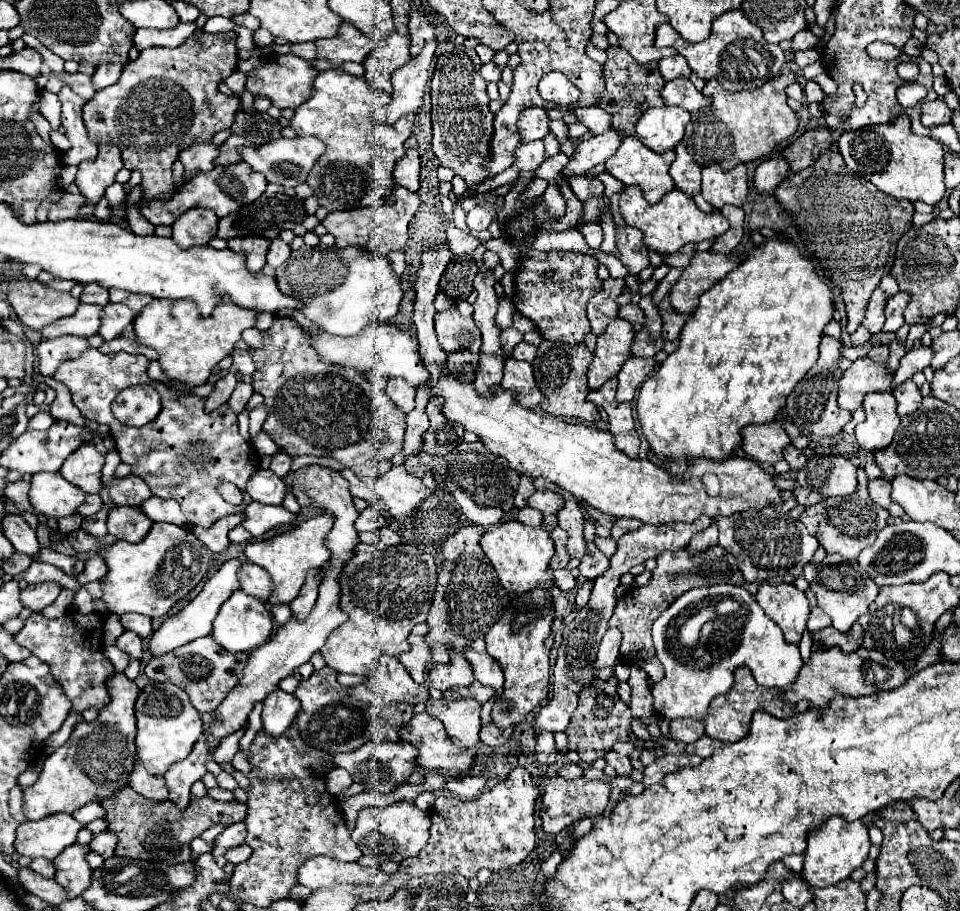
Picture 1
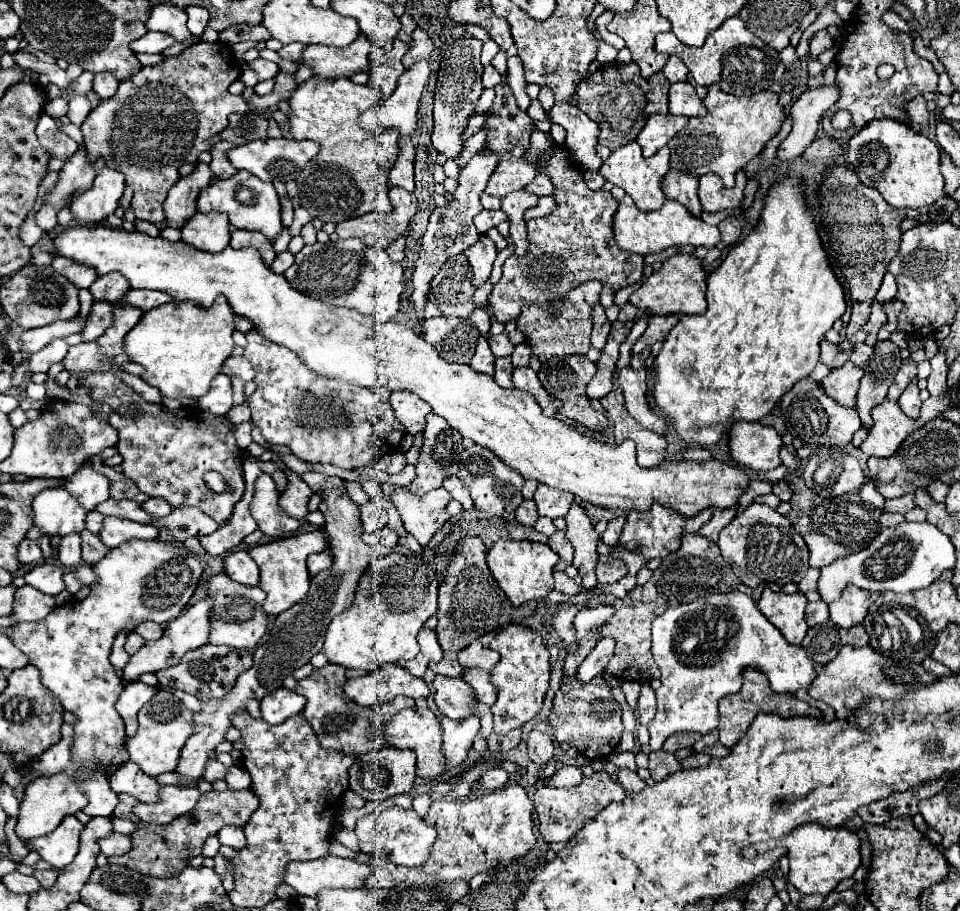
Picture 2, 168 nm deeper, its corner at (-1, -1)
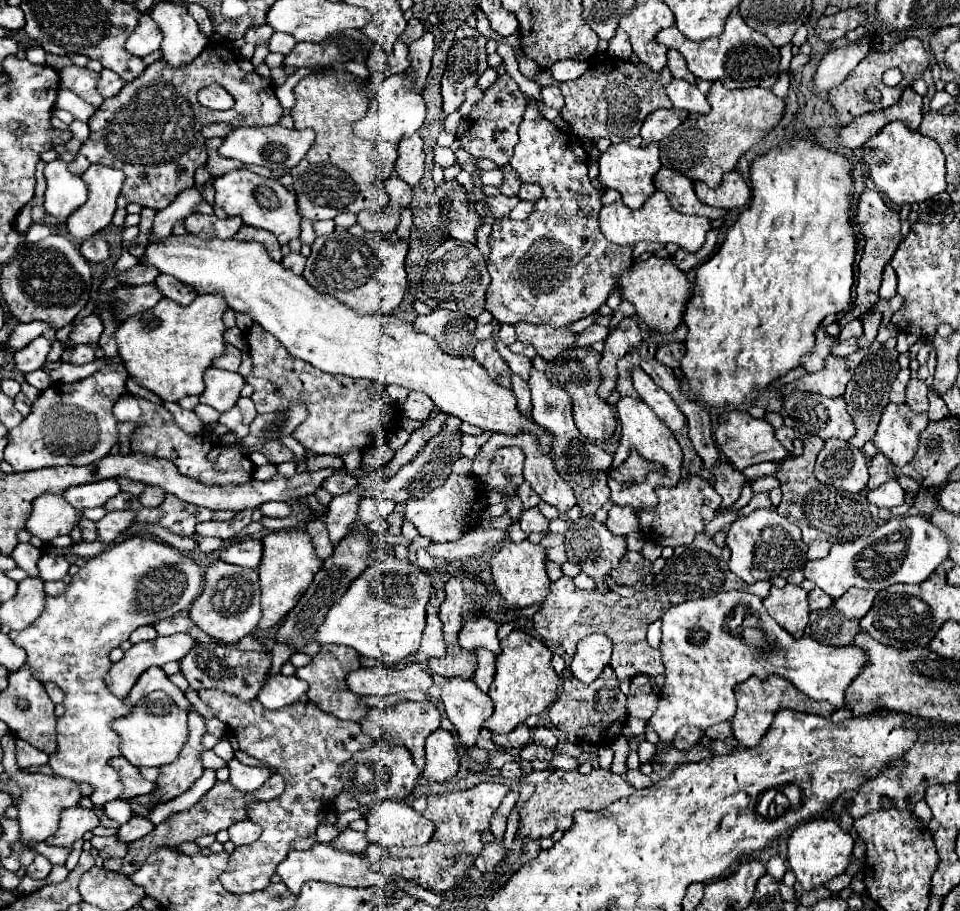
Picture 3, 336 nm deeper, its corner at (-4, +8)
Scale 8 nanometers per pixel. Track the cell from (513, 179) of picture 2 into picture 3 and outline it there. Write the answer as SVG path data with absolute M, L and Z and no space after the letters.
M495 168L495 170L487 170L481 174L481 182L487 184L487 186L495 186L499 188L503 182L505 182L505 176L503 176L503 170L501 168Z

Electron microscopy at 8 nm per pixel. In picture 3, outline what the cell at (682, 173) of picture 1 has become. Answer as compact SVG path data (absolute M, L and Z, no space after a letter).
M661 168L655 178L655 188L665 192L669 202L673 204L673 208L681 214L695 214L695 216L705 216L705 218L723 218L727 212L723 208L709 208L703 202L699 202L695 198L695 190L693 190L693 180L685 178L681 172L677 170L669 170L669 168Z

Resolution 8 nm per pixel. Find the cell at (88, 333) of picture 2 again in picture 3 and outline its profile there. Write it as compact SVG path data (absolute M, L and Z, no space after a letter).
M89 314L85 316L77 326L73 326L69 338L75 344L89 344L89 342L97 342L99 336L103 332L103 322L97 314Z

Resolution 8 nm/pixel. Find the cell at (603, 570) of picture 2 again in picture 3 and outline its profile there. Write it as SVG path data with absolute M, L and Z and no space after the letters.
M625 552L619 566L611 570L611 578L617 584L625 584L625 586L633 586L641 580L641 576L649 574L651 562L645 560L639 552Z

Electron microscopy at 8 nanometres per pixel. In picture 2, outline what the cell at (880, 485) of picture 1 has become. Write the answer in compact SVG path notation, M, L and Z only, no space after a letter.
M908 493L908 495L902 495L902 497L898 497L898 499L888 499L886 501L886 511L890 511L890 513L900 513L900 515L906 515L910 509L914 509L916 505L914 505L914 497L912 497L912 493Z

